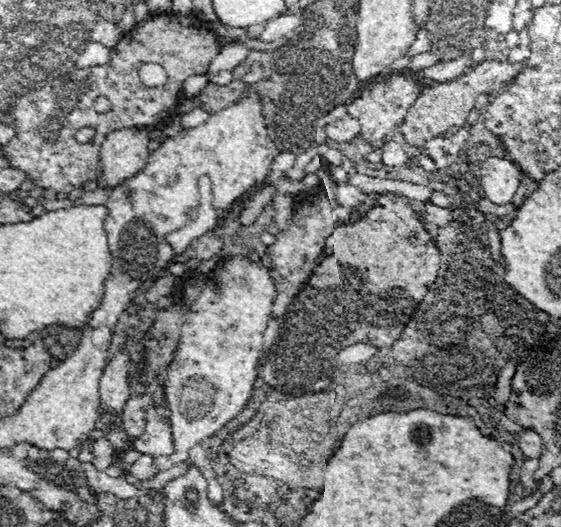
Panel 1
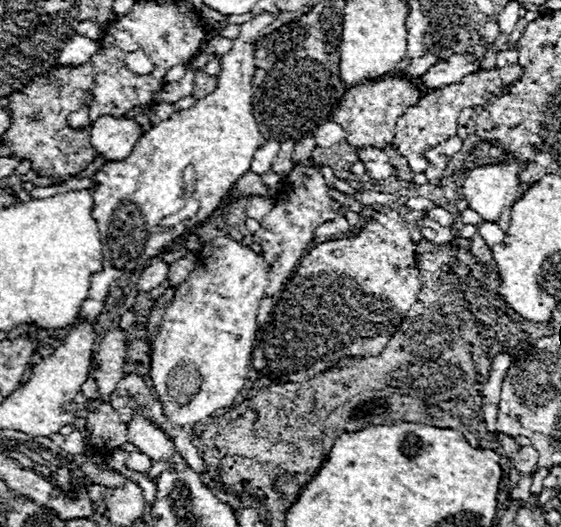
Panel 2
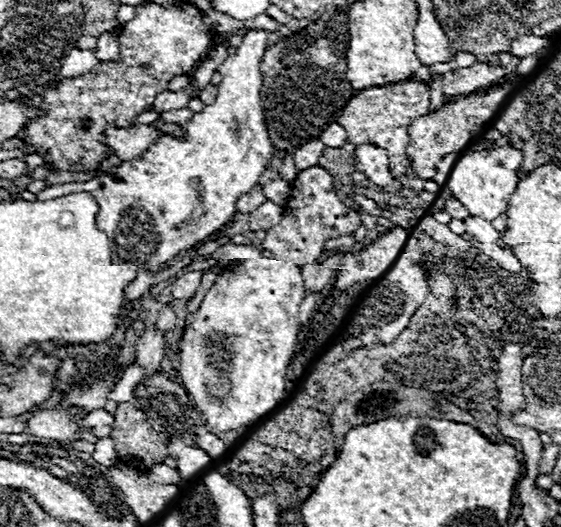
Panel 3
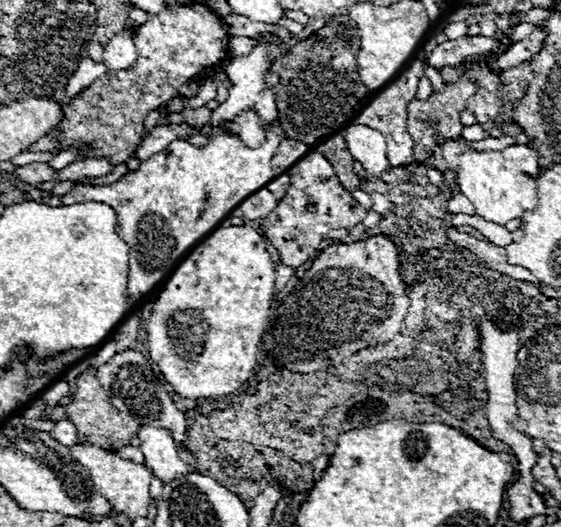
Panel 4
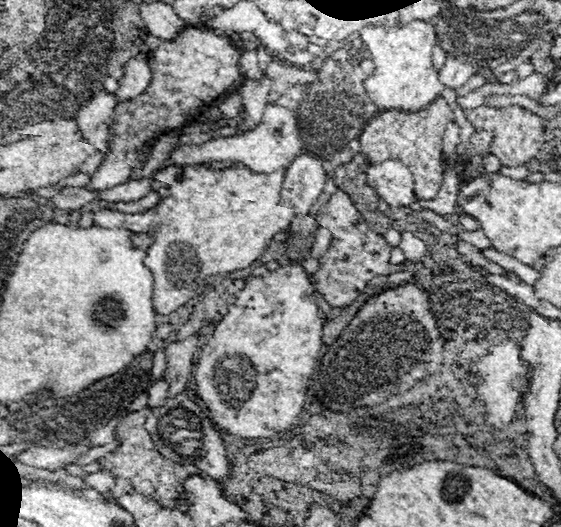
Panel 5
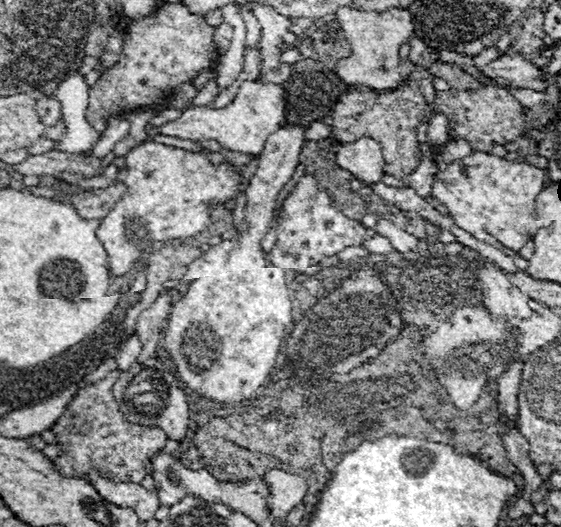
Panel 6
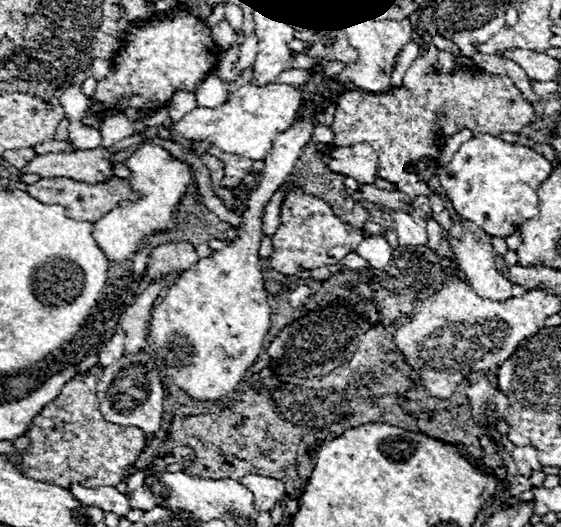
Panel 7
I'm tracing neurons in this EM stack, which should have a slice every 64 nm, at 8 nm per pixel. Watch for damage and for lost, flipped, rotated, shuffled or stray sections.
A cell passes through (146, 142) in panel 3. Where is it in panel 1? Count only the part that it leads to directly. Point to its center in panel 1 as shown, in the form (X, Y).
(125, 152)

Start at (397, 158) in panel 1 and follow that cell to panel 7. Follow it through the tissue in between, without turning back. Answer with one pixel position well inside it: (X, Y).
(361, 162)

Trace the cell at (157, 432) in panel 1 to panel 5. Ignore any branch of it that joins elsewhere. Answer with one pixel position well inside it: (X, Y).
(207, 509)

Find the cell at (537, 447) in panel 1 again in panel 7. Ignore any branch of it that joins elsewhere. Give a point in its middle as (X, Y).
(559, 499)

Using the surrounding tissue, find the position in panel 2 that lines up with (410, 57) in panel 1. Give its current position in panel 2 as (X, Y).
(398, 68)

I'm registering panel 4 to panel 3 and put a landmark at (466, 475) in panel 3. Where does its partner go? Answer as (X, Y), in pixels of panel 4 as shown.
(458, 479)

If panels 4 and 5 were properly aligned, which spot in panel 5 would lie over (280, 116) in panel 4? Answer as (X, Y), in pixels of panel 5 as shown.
(292, 139)

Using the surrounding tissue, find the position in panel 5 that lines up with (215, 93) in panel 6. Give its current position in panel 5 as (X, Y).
(240, 115)

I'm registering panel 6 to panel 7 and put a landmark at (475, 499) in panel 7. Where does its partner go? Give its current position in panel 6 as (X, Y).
(494, 510)

